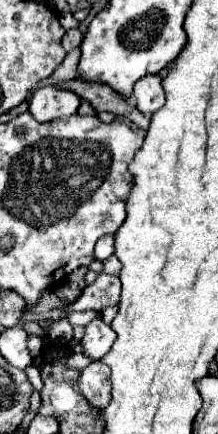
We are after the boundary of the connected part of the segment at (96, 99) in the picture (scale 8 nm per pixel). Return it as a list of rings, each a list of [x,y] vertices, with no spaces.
[[[69,80],[65,84],[69,84],[69,88],[77,92],[83,100],[91,102],[97,112],[113,112],[115,116],[125,116],[127,122],[133,122],[143,130],[149,128],[149,118],[145,118],[135,106],[131,106],[105,84],[87,84],[83,80]]]

